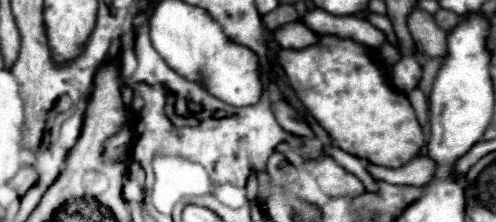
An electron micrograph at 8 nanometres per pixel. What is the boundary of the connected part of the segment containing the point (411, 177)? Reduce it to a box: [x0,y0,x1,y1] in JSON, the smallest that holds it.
[367,156,437,188]

